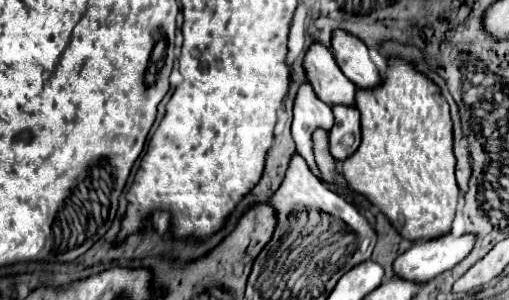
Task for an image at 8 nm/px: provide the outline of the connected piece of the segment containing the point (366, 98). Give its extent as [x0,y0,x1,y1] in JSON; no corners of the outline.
[342,59,460,241]

